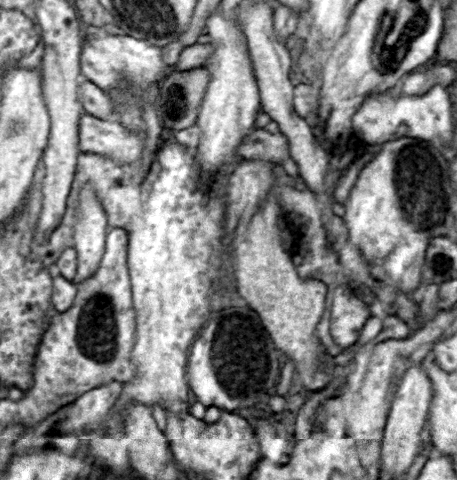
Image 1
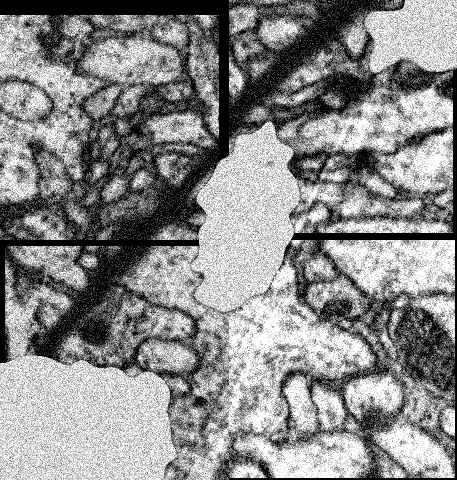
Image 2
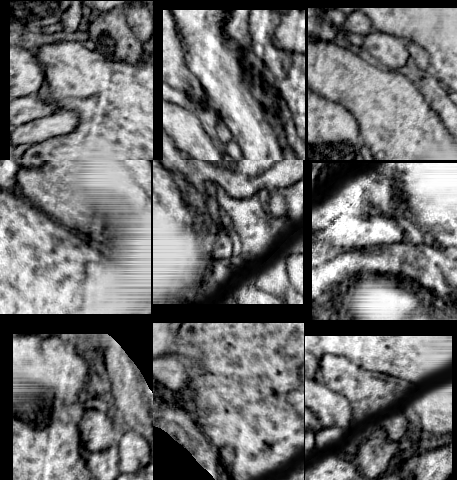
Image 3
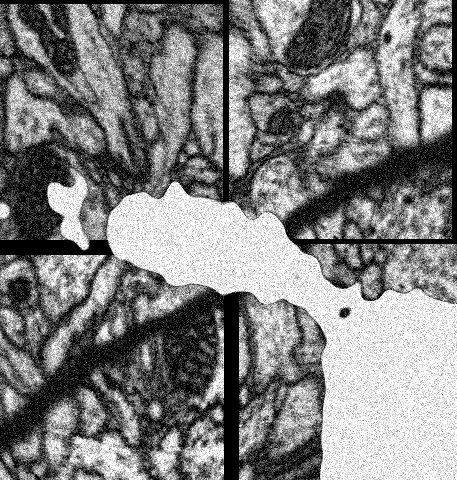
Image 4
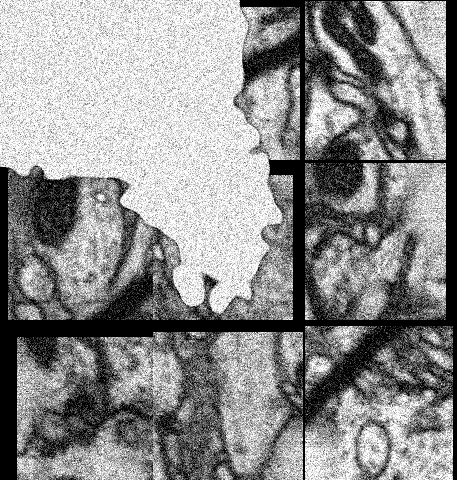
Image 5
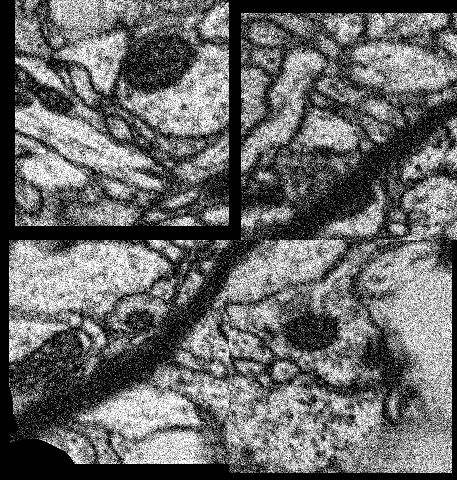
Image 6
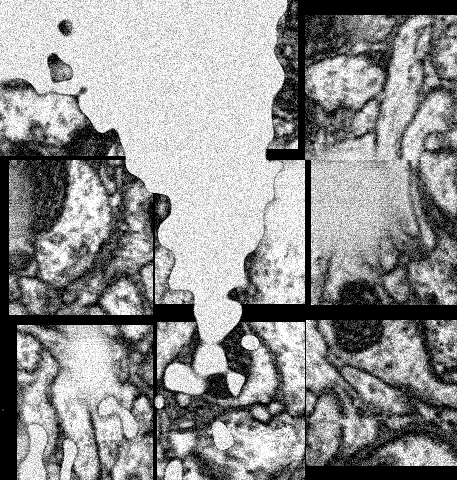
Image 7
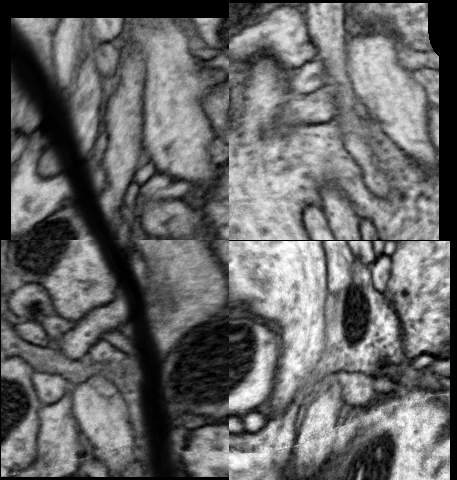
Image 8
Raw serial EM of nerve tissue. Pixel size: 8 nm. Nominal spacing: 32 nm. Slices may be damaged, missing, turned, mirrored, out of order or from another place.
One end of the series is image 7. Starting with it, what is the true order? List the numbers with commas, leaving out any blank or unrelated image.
7, 1, 4, 8, 6, 5, 2, 3

